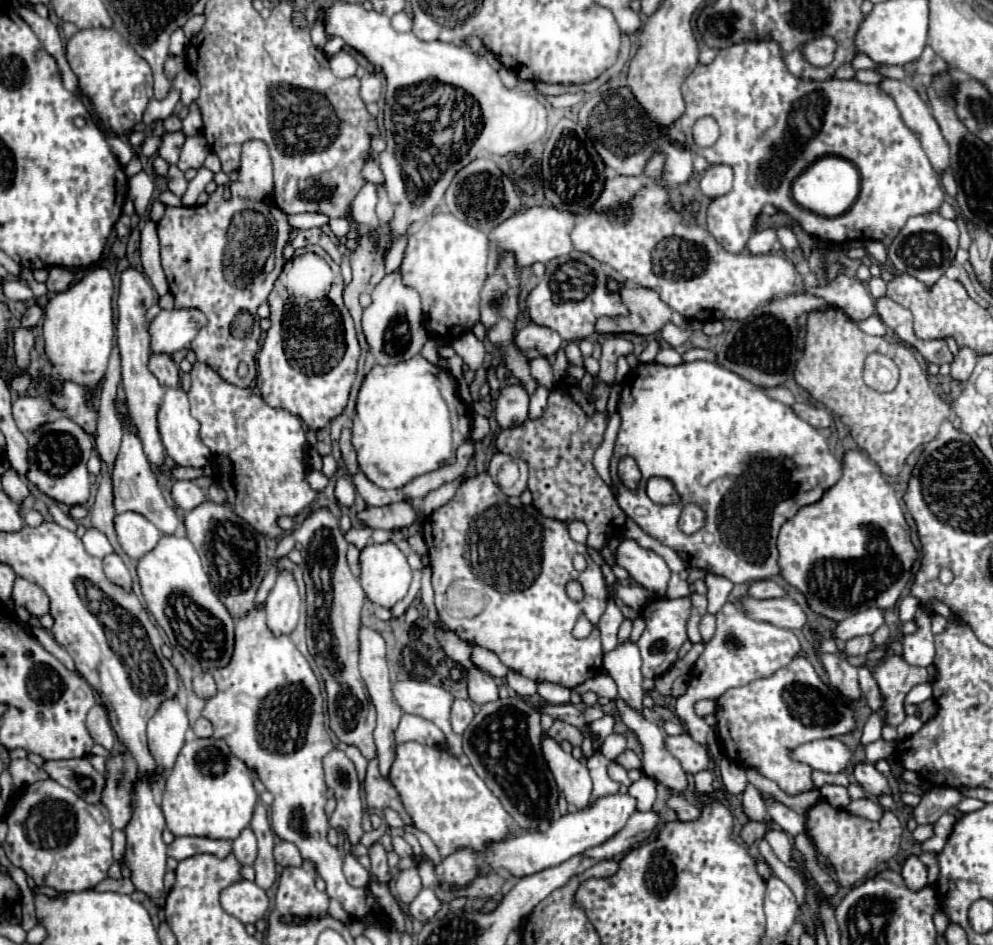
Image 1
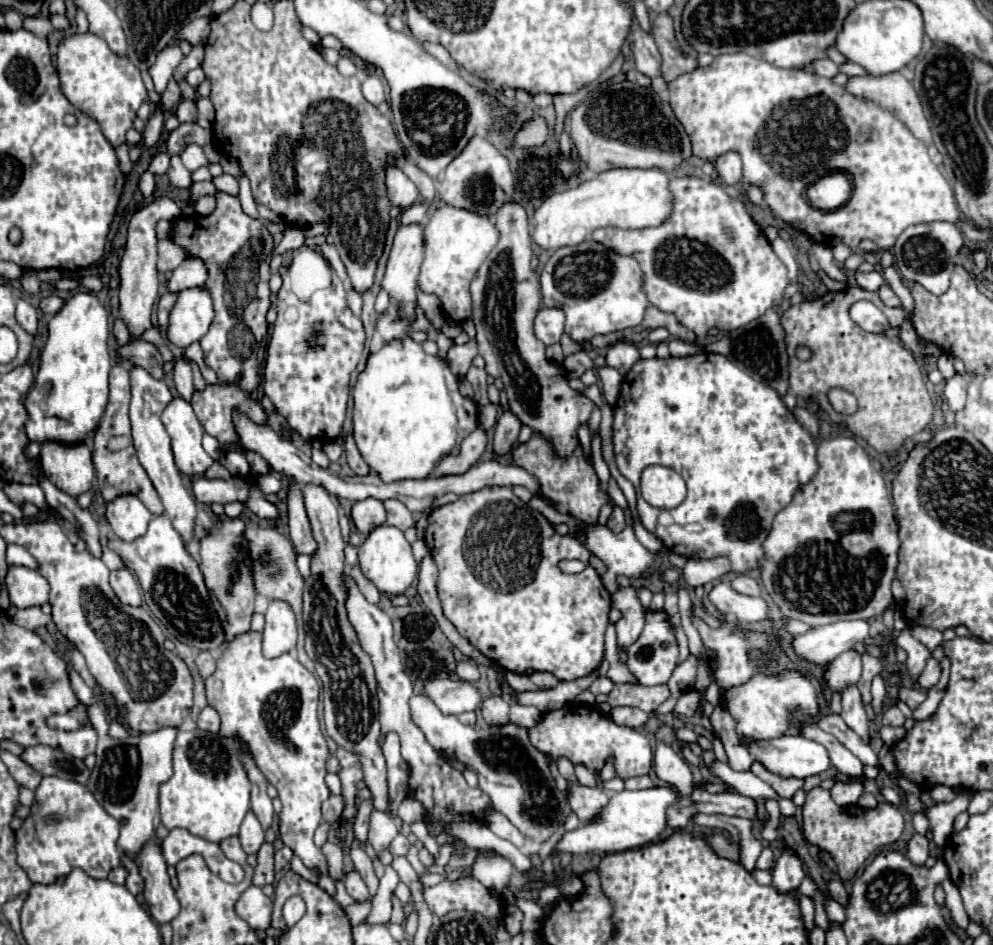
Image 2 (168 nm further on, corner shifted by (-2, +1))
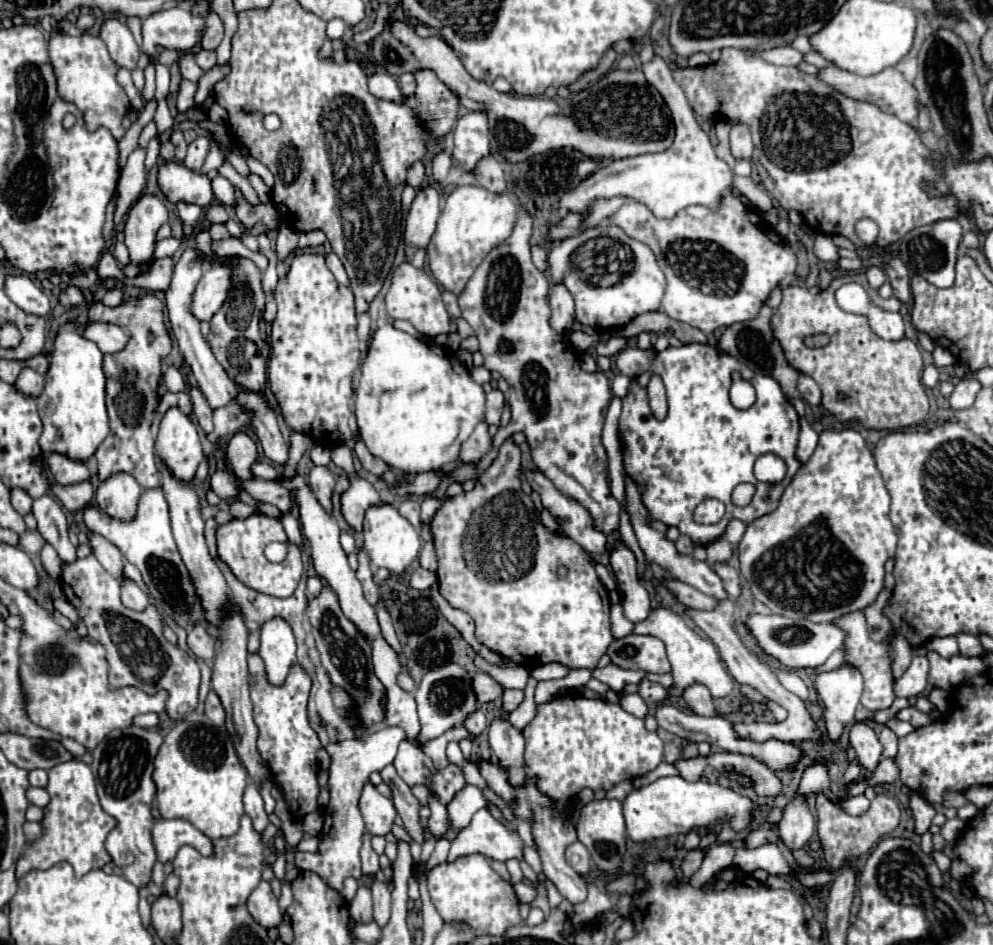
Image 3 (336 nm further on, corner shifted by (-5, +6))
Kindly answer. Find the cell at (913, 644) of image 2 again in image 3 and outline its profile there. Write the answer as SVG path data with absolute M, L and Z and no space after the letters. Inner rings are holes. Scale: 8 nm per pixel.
M915 656L907 672L895 682L895 694L913 698L921 692L927 690L927 672L929 672L929 662L925 656Z

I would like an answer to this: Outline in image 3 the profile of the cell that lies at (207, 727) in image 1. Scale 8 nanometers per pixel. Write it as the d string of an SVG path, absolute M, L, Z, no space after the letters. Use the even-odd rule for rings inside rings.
M211 690L207 700L205 700L205 716L215 724L215 726L223 726L225 724L225 712L223 712L223 706L221 706L221 700L219 696Z

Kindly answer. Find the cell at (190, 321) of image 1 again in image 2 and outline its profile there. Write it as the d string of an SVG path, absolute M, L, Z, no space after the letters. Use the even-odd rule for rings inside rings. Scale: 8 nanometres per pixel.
M204 287L184 289L170 315L168 339L178 347L188 347L206 335L212 317L214 309L208 291Z

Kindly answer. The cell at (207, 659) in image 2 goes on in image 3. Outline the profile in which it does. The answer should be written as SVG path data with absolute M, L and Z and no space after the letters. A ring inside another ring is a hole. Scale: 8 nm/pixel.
M195 626L195 630L189 630L187 644L189 644L189 650L197 658L203 658L205 662L211 662L215 658L215 650L217 650L215 640L211 638L205 626Z

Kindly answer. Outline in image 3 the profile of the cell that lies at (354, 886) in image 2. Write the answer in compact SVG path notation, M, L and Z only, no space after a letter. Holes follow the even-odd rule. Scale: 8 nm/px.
M361 884L355 898L353 898L353 902L349 904L349 914L357 922L369 922L369 920L373 920L371 906L373 906L371 904L371 892L369 892L367 886Z

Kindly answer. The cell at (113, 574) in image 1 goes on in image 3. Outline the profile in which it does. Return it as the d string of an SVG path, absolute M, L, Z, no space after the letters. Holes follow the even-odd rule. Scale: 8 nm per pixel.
M131 578L121 582L121 602L131 610L145 610L149 606L147 594Z

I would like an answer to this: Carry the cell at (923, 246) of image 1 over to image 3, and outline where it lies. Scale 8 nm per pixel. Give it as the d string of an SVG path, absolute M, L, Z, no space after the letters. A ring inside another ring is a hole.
M937 220L927 226L919 226L909 230L899 244L899 258L905 262L911 274L923 276L937 288L949 288L955 282L955 260L957 260L957 246L963 238L961 224L953 220Z

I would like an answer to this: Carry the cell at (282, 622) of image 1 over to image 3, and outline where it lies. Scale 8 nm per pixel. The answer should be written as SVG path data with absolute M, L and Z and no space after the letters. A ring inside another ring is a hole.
M277 616L263 624L259 654L271 684L283 684L289 668L295 664L295 650L295 636L287 620Z

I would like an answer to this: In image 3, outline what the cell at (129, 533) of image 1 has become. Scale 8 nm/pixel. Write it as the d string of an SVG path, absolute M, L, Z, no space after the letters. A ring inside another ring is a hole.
M113 474L107 482L99 484L95 500L99 508L115 520L131 522L137 514L137 504L143 488L131 478L131 474Z

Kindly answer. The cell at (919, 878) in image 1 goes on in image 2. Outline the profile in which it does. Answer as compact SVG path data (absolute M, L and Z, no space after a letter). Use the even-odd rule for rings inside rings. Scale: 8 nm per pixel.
M914 833L914 837L908 843L908 859L916 865L924 865L928 853L930 853L930 841L924 835Z

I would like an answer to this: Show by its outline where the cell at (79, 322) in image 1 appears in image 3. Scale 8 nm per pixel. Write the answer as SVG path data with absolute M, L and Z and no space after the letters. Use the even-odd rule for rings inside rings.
M65 322L59 326L53 350L49 354L49 370L45 374L45 388L37 396L39 416L43 420L43 434L39 446L45 454L51 450L67 454L69 458L89 460L97 446L109 434L107 406L105 406L105 372L101 350L83 336L83 326Z

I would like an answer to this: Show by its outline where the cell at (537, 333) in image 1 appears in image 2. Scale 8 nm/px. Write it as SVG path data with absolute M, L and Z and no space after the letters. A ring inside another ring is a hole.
M542 307L536 315L534 321L534 331L536 337L544 343L544 345L554 345L560 341L562 333L564 333L564 311L558 307Z

